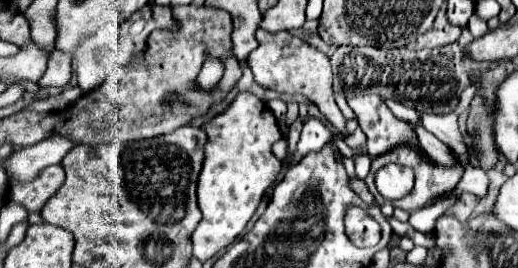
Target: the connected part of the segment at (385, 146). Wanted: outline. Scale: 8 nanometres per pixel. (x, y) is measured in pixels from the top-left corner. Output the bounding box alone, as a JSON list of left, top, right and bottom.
[347,94,421,158]

